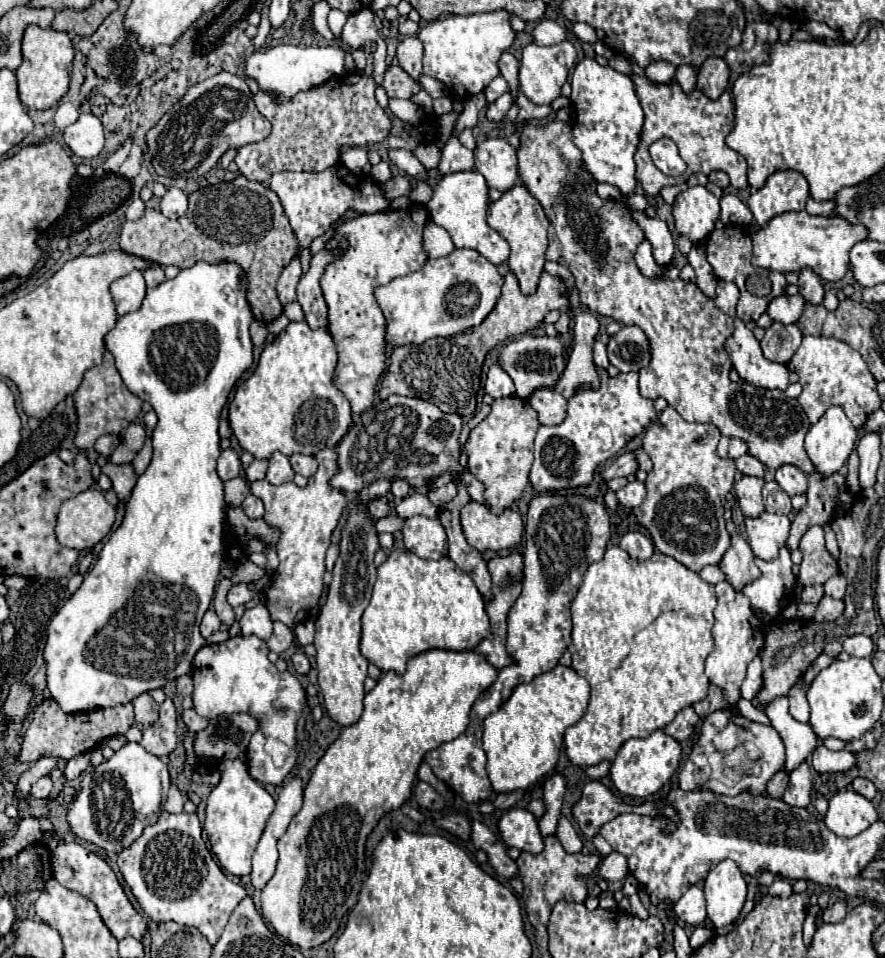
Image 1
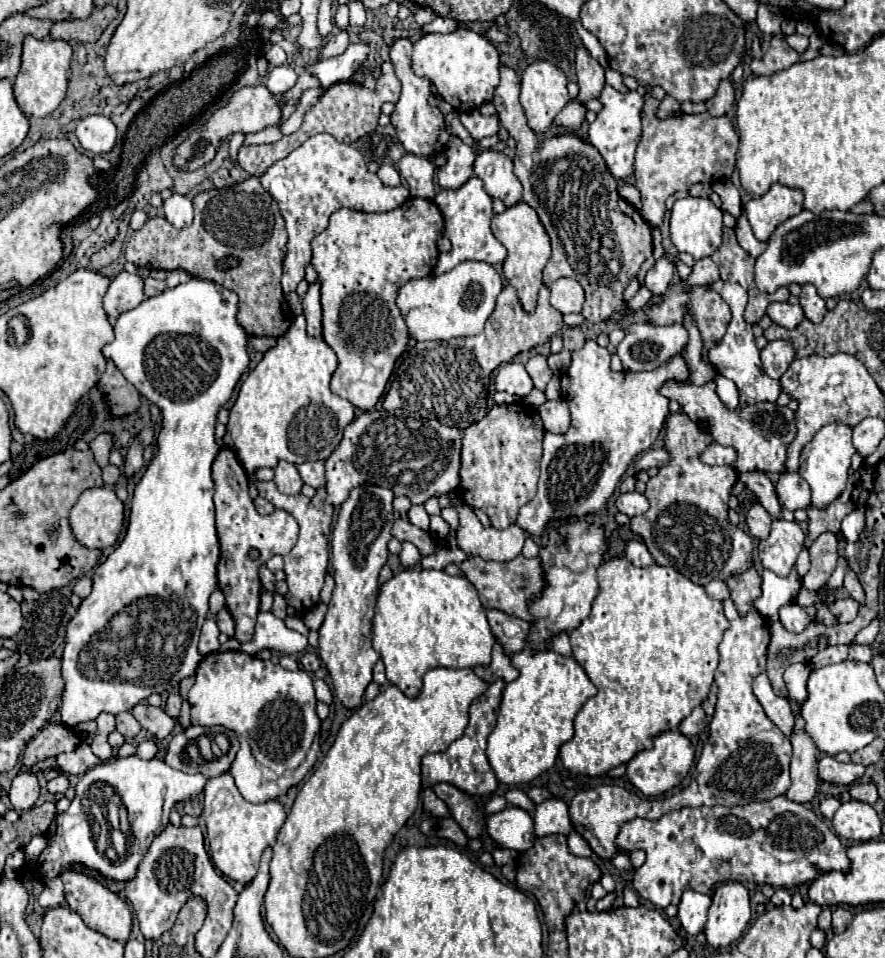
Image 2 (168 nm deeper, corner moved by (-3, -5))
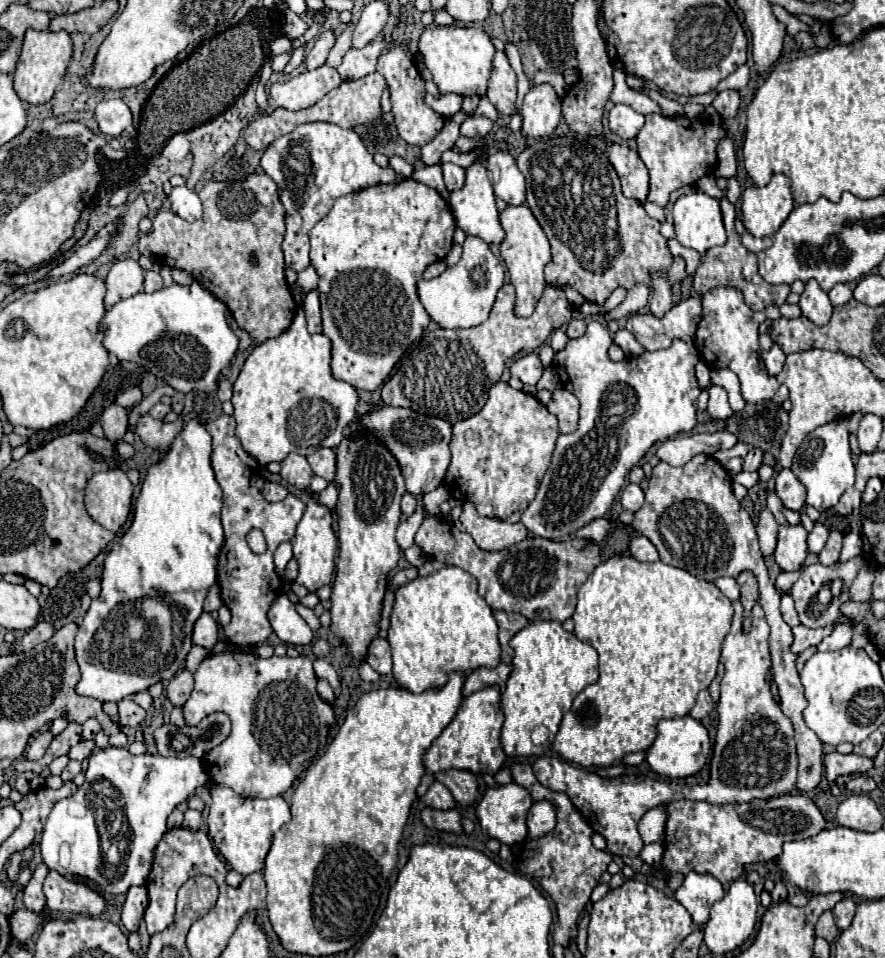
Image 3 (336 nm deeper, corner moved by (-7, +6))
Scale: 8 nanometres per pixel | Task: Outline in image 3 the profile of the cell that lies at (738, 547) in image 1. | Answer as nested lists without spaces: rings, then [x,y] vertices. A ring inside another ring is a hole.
[[[744,571],[738,575],[738,585],[740,585],[740,603],[744,607],[744,633],[750,631],[750,617],[752,617],[752,607],[758,601],[758,581],[752,573]]]

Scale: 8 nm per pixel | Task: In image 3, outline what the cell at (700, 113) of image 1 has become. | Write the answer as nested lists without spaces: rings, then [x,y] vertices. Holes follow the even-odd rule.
[[[646,115],[646,123],[640,129],[636,143],[640,159],[650,171],[648,201],[666,207],[672,191],[684,185],[694,185],[700,177],[712,173],[716,167],[716,143],[720,137],[730,137],[730,135],[710,121]]]

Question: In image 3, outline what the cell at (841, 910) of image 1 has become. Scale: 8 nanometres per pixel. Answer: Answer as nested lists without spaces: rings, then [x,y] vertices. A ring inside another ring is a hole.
[[[842,899],[834,905],[832,909],[832,915],[834,915],[834,923],[840,931],[848,929],[850,923],[852,923],[852,917],[854,917],[854,909],[856,909],[856,903],[852,899]]]

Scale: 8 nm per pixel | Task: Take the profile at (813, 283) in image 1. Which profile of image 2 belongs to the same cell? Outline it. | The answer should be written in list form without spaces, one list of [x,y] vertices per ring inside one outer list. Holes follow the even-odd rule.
[[[812,284],[802,286],[800,306],[804,308],[806,318],[812,320],[812,322],[820,322],[824,318],[824,314],[826,314],[826,302],[824,302],[824,298],[818,296],[818,292],[816,292],[816,288]]]

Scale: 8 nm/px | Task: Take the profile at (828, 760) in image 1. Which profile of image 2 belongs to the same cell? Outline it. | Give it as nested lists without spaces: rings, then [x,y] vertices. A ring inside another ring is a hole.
[[[824,756],[818,762],[818,776],[824,782],[832,782],[832,784],[854,784],[864,776],[864,766],[862,764],[854,764],[854,762],[838,762],[832,756]]]

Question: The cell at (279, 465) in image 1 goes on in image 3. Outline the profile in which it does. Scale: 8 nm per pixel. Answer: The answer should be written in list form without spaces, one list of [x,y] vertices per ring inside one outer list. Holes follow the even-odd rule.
[[[290,453],[284,461],[282,461],[282,471],[280,471],[280,477],[298,487],[298,489],[306,489],[310,485],[310,479],[312,479],[312,469],[306,461],[306,457],[298,455],[298,453]]]

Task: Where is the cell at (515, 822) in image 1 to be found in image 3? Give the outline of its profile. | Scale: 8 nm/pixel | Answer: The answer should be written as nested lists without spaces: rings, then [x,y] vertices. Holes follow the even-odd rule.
[[[508,783],[508,785],[496,785],[496,787],[488,787],[482,795],[482,799],[476,805],[476,817],[480,823],[480,829],[492,837],[498,839],[500,843],[506,845],[514,845],[526,839],[528,829],[526,829],[526,813],[532,805],[532,797],[530,793],[518,785],[518,783]]]

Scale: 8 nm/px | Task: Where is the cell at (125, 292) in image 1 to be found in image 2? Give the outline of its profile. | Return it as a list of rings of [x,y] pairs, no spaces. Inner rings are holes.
[[[122,270],[112,278],[112,284],[104,296],[104,310],[108,312],[110,322],[114,322],[120,314],[136,308],[144,300],[144,282],[138,274],[130,274]]]

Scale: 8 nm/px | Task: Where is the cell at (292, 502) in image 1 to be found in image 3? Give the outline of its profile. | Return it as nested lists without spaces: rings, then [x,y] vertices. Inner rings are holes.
[[[266,473],[266,479],[268,481],[280,481],[288,487],[290,493],[298,495],[304,503],[306,503],[306,511],[296,527],[296,535],[292,539],[292,547],[294,547],[294,557],[298,561],[298,567],[300,567],[300,573],[296,577],[296,583],[304,585],[308,591],[318,591],[322,585],[328,585],[332,581],[332,575],[334,575],[334,557],[336,557],[336,549],[338,549],[338,539],[336,539],[336,533],[332,529],[332,513],[328,509],[324,509],[322,505],[318,505],[314,501],[314,497],[302,493],[300,489],[288,485],[286,481],[282,481],[280,475],[268,475]]]

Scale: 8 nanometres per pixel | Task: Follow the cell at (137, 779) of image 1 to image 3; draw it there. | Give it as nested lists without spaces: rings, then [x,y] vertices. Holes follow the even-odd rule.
[[[106,747],[106,749],[98,749],[92,753],[90,761],[88,761],[88,769],[86,769],[86,781],[84,785],[80,785],[80,789],[72,795],[72,797],[66,797],[62,801],[58,801],[54,805],[54,809],[50,811],[48,815],[48,821],[44,825],[44,831],[42,831],[42,841],[40,841],[40,849],[42,849],[42,859],[44,863],[50,867],[50,869],[56,869],[60,875],[64,877],[84,877],[88,881],[92,881],[100,893],[108,893],[108,895],[124,895],[132,885],[146,885],[146,877],[150,873],[150,867],[152,867],[152,861],[154,861],[154,849],[156,845],[160,843],[160,839],[164,837],[166,833],[166,819],[168,815],[176,809],[176,805],[184,803],[188,799],[190,793],[194,793],[196,787],[202,787],[210,781],[208,773],[204,773],[204,765],[200,759],[188,755],[188,757],[160,757],[160,755],[130,755],[128,749],[124,747]]]

